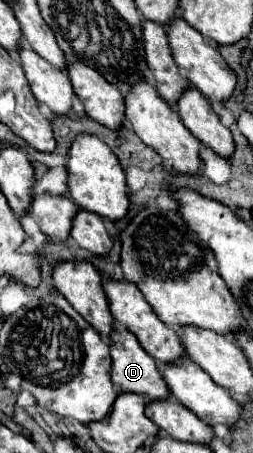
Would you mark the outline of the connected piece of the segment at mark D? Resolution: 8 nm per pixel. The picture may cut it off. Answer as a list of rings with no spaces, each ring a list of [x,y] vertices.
[[[115,331],[109,339],[111,339],[111,357],[113,357],[111,379],[113,379],[113,385],[117,391],[145,395],[145,397],[149,397],[149,401],[161,401],[161,399],[171,397],[171,391],[161,375],[159,363],[153,357],[149,357],[149,353],[145,353],[145,349],[141,349],[141,345],[139,345],[137,337],[133,337],[133,333]]]

